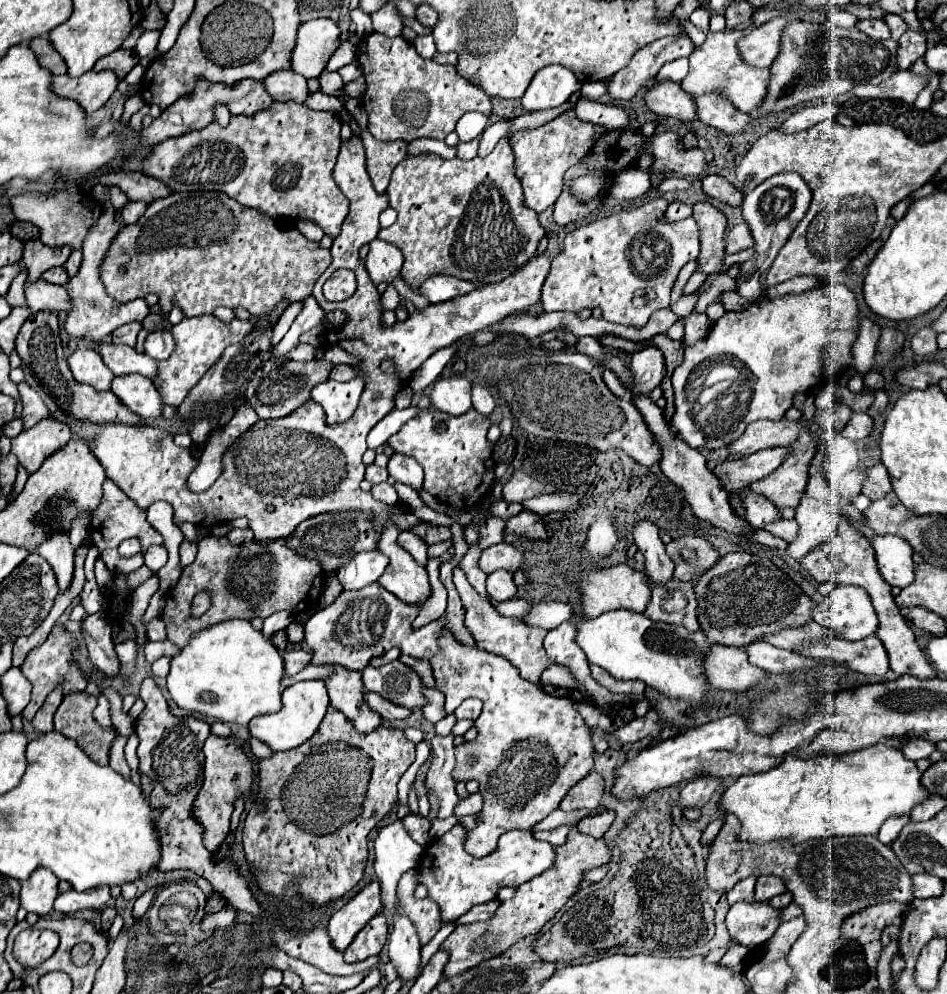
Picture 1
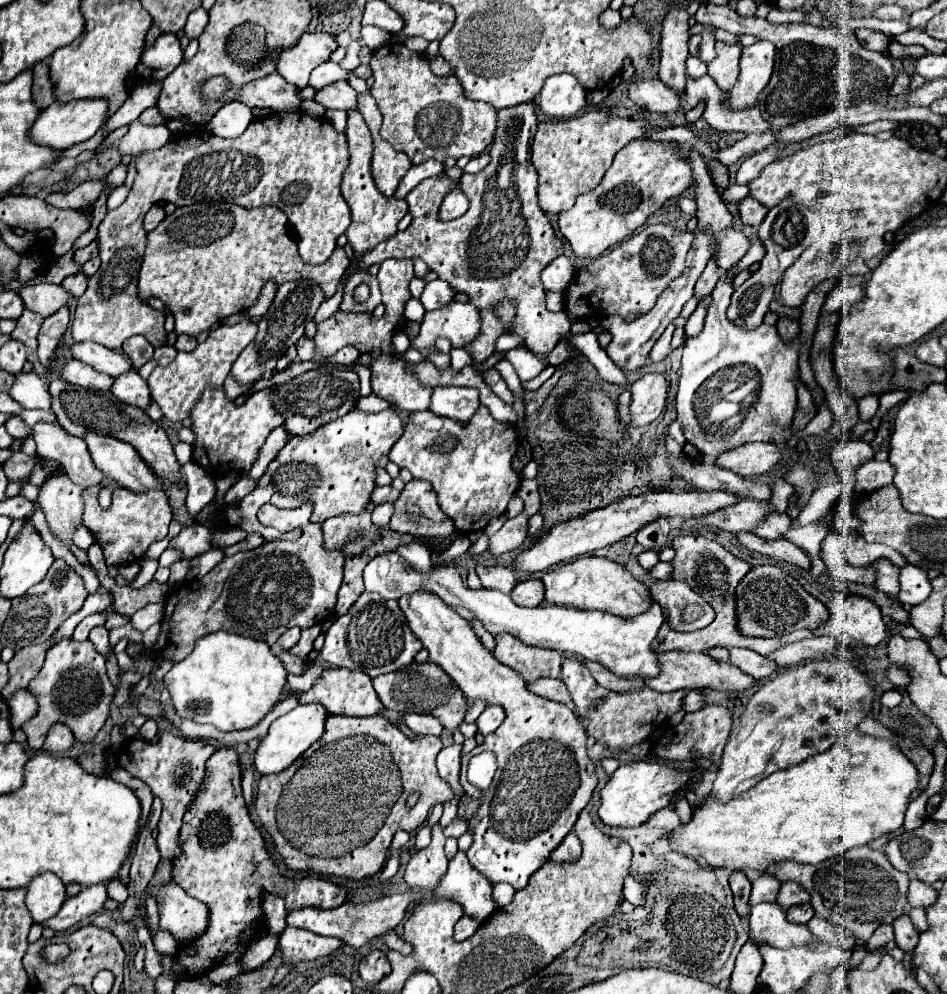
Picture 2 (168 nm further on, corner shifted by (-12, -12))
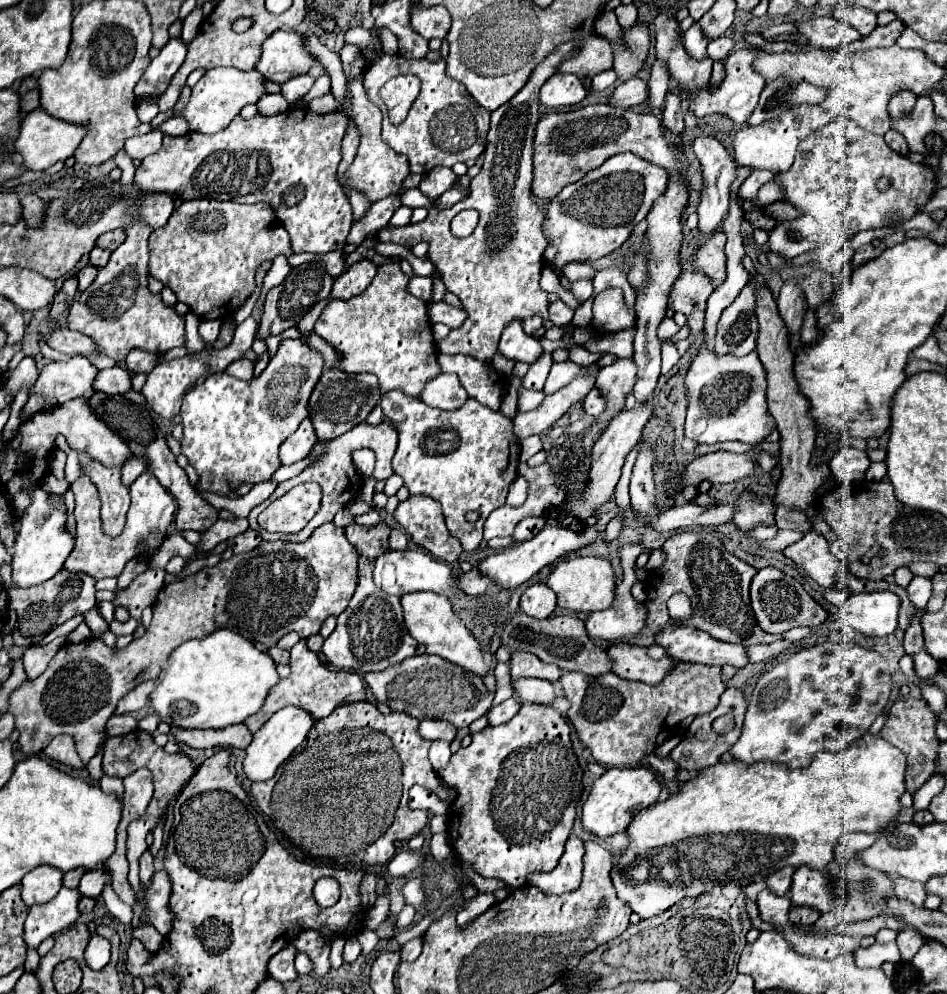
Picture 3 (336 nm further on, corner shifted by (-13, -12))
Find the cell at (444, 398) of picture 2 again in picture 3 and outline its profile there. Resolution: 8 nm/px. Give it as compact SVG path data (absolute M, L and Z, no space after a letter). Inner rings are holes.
M439 374L429 380L421 400L439 410L457 410L467 402L467 392L455 374Z

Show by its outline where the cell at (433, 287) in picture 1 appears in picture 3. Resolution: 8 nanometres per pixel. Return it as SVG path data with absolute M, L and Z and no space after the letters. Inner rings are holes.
M413 276L411 280L409 280L409 292L413 294L413 296L417 296L419 300L423 300L425 304L429 304L431 302L431 296L433 296L433 280L427 276L427 278L423 278L423 276Z

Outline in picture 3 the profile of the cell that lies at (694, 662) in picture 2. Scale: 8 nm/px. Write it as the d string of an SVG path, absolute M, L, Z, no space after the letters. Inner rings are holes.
M629 646L607 650L611 660L615 660L615 674L625 680L645 682L649 686L661 684L679 662L673 660L661 646Z

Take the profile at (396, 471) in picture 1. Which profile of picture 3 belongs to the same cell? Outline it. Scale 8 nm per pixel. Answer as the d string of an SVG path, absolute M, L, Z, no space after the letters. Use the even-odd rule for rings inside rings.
M409 496L399 502L393 518L415 544L429 550L435 558L443 562L455 562L459 558L463 548L459 540L447 532L439 502L431 496Z

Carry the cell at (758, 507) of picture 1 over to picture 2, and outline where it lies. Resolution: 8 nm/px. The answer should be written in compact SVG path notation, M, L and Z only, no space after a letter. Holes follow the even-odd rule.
M740 500L730 508L722 508L722 512L712 512L710 516L700 516L698 522L728 530L728 532L752 532L770 512L770 508L756 500Z

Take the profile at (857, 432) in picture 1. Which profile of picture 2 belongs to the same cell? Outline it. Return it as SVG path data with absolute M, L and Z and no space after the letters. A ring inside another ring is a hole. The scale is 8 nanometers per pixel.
M840 440L830 452L830 460L840 476L840 480L852 480L856 470L872 460L874 450L868 442L862 440Z

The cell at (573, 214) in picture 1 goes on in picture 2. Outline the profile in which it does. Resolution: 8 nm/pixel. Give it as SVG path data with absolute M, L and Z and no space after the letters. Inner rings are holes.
M634 140L616 154L612 166L596 188L580 194L570 210L558 214L560 234L572 246L574 256L596 258L610 246L632 236L652 212L656 212L666 200L680 196L690 186L690 164L678 156L674 142Z

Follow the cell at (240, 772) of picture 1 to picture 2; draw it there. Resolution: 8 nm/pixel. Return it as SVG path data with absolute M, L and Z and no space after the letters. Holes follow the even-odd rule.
M224 746L216 750L206 762L206 776L198 796L194 796L190 808L184 814L180 828L182 852L172 860L172 878L192 898L198 898L208 906L206 932L184 946L184 954L178 950L174 956L184 968L186 978L194 978L196 972L210 972L228 954L246 954L248 944L260 934L262 918L262 894L278 894L286 902L286 912L302 906L338 908L344 904L346 888L326 878L286 878L278 872L270 852L264 846L264 838L256 824L250 820L246 802L240 790L240 766L238 754Z

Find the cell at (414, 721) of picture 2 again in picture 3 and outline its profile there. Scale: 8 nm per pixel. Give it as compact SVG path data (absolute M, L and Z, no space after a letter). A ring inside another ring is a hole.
M421 720L419 734L427 740L447 740L451 742L455 738L457 728L447 720Z

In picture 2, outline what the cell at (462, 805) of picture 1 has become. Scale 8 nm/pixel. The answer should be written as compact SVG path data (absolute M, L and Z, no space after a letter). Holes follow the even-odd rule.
M456 818L452 824L448 824L446 826L446 830L444 830L444 836L446 838L460 838L462 834L466 832L466 820L462 820L462 818Z

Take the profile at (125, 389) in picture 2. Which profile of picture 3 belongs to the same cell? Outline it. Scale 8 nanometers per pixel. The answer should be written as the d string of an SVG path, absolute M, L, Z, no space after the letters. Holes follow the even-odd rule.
M121 366L99 370L99 376L95 380L95 390L111 394L111 396L125 394L131 390L131 372Z

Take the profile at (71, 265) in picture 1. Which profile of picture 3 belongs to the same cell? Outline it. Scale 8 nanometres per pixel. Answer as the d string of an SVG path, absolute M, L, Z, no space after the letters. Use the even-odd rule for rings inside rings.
M93 248L91 254L89 254L89 264L93 264L95 268L103 268L103 266L107 264L107 260L109 260L109 254L111 254L111 252L107 252L107 250Z

